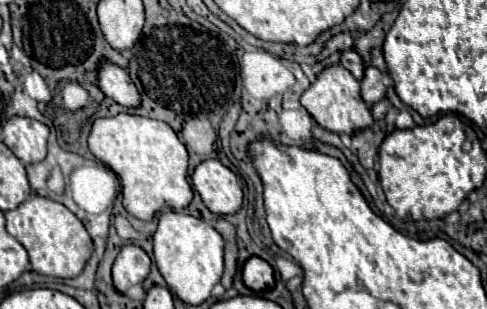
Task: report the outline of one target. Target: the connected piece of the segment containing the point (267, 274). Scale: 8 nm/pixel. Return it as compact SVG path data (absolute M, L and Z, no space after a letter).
M251 257L243 267L243 283L251 291L269 291L275 285L275 271L265 259Z

